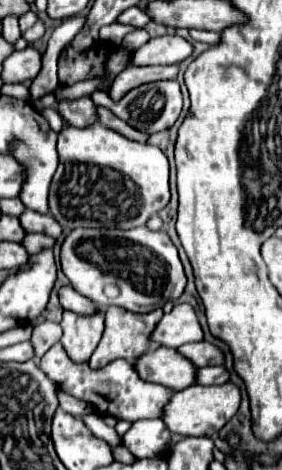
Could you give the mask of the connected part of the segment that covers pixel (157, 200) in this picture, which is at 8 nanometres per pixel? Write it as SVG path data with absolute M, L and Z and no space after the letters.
M95 122L95 126L85 128L63 126L57 140L57 150L59 168L51 180L49 212L65 230L73 230L79 226L121 230L145 226L145 222L169 202L169 162L165 154L153 144L129 140Z

